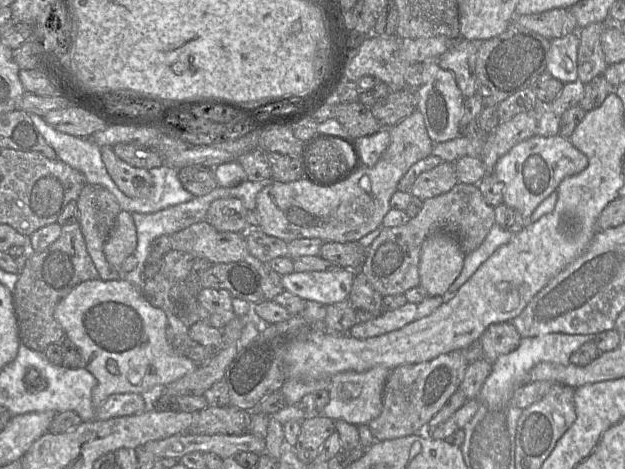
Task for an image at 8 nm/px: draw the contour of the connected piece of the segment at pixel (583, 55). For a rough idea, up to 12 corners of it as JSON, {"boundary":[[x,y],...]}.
{"boundary":[[606,22],[578,31],[577,72],[583,84],[609,66],[601,46]]}

